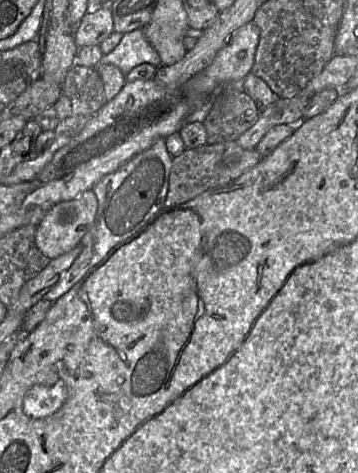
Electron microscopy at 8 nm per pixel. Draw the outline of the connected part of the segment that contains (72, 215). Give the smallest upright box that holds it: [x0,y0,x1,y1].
[35,190,98,260]

